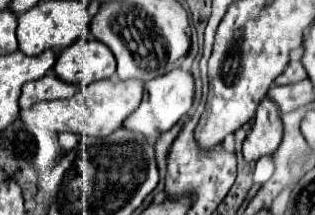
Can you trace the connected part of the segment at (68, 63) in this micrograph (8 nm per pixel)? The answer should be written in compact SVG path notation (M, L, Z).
M82 38L62 52L54 72L68 84L92 84L116 74L116 60L110 48L94 38Z

